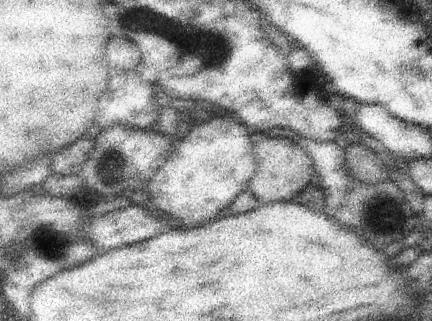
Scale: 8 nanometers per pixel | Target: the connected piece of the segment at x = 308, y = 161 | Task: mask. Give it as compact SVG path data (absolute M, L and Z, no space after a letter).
M262 131L253 133L251 141L254 145L257 171L250 181L249 189L260 204L276 201L294 201L304 188L308 188L316 177L314 163L308 151L290 137L270 137Z

